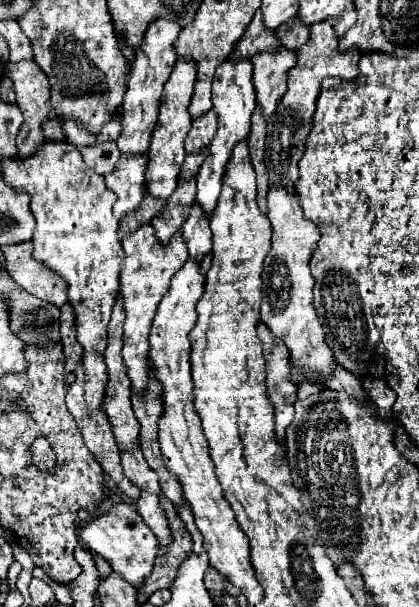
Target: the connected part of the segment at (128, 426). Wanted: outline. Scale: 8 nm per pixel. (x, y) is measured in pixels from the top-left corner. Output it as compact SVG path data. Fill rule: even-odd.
M121 296L117 298L115 306L113 306L113 314L111 314L111 322L109 322L109 340L107 340L107 350L105 350L105 364L107 364L107 374L109 374L109 382L107 382L107 388L105 388L105 400L103 400L103 406L105 406L105 412L109 416L109 422L113 424L113 434L115 434L115 440L119 444L119 448L131 448L137 438L139 438L139 422L133 414L133 406L131 406L131 380L127 376L127 366L123 362L123 356L121 356L121 348L123 348L123 320L125 320L125 312L123 312L123 302L121 302Z

